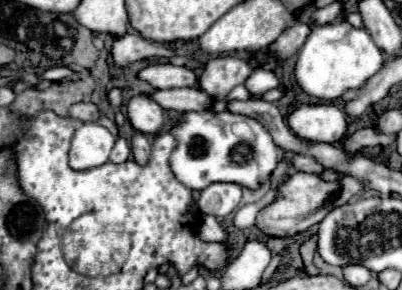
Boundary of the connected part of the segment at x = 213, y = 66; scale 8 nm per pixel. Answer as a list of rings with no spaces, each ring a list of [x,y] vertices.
[[[213,57],[205,65],[205,71],[199,79],[199,89],[205,89],[205,93],[213,93],[217,101],[225,101],[229,91],[237,85],[243,85],[249,75],[251,67],[243,57]]]

